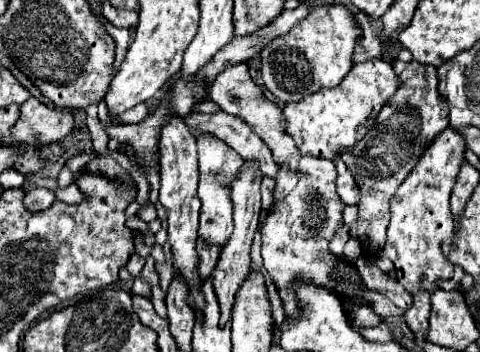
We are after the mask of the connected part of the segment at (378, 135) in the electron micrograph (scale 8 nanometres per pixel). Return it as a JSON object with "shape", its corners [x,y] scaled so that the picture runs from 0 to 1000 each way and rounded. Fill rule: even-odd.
{"shape":[[[823,170],[819,199],[823,199],[823,210],[831,210],[831,256],[823,261],[823,273],[815,273],[806,284],[806,301],[790,318],[790,335],[781,335],[781,358],[765,375],[765,392],[756,392],[756,403],[748,403],[748,415],[740,415],[740,426],[715,426],[715,438],[710,438],[715,460],[723,466],[723,483],[735,494],[740,523],[752,540],[752,563],[744,574],[744,631],[735,631],[727,642],[727,670],[744,676],[752,688],[756,722],[773,727],[773,733],[785,733],[802,696],[806,631],[810,631],[810,574],[823,557],[831,523],[865,477],[865,466],[873,460],[873,438],[881,438],[881,426],[890,426],[890,415],[898,409],[898,392],[906,392],[906,381],[915,381],[915,369],[927,369],[935,358],[935,301],[931,301],[927,278],[910,261],[906,193],[881,188],[877,176],[865,176],[865,170],[856,170],[856,176]]]}

